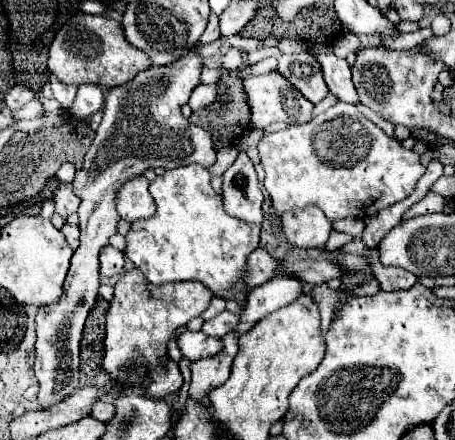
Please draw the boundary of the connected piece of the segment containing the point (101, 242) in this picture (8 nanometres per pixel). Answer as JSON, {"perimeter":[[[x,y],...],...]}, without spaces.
{"perimeter":[[[189,52],[169,66],[151,66],[131,82],[109,90],[103,122],[99,124],[97,136],[85,156],[85,166],[75,174],[75,192],[79,192],[81,198],[77,210],[81,246],[71,258],[61,300],[47,308],[39,308],[37,312],[35,376],[39,380],[37,402],[41,410],[49,410],[79,388],[79,340],[85,318],[97,300],[99,252],[109,244],[119,222],[115,188],[125,180],[131,180],[131,176],[143,174],[147,168],[175,168],[187,164],[209,168],[215,164],[215,148],[209,132],[201,126],[189,124],[181,114],[181,104],[189,100],[191,90],[199,84],[199,74],[201,56]]]}

